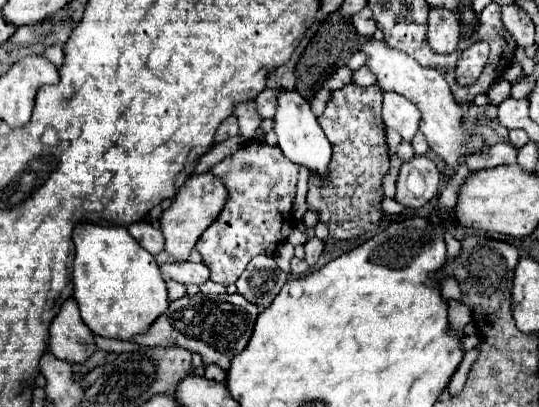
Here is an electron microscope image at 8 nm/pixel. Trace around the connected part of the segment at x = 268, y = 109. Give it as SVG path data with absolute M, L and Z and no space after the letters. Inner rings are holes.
M272 88L262 90L256 98L254 98L256 110L262 118L272 118L274 116L274 108L276 108L276 92Z

